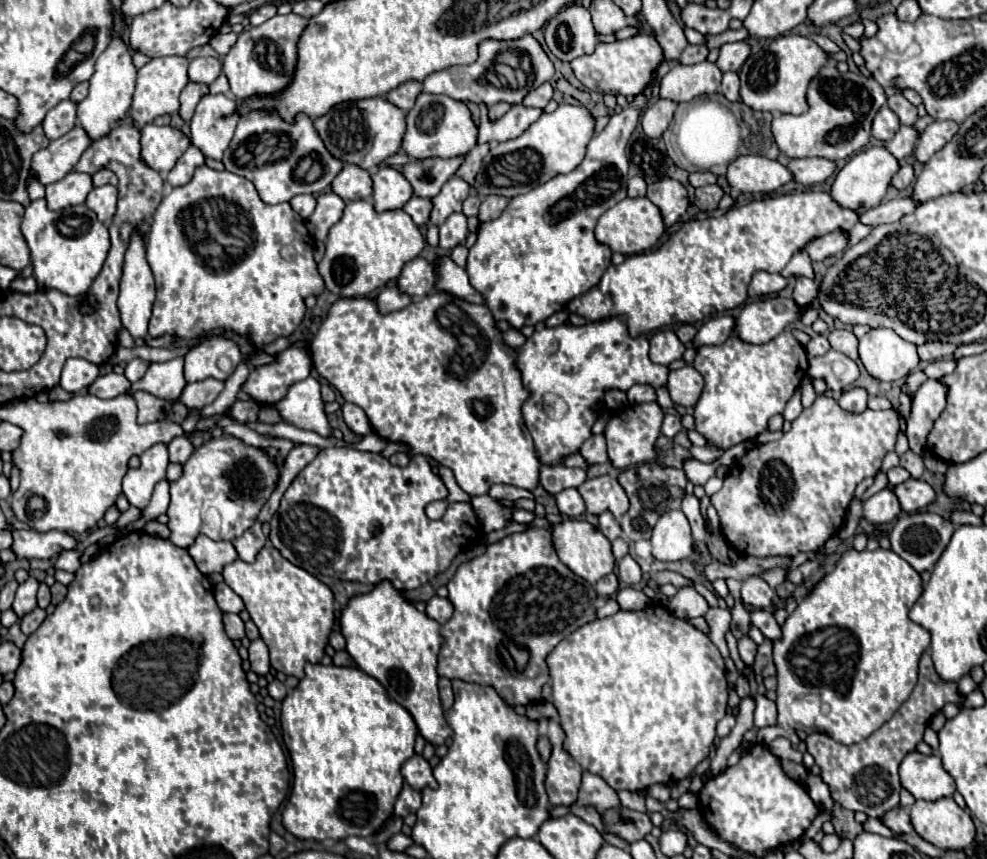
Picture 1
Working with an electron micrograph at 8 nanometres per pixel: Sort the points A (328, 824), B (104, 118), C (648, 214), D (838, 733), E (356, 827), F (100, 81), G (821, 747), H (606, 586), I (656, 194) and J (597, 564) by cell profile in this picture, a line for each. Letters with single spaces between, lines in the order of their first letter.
A E
B F
C
D
G
H
I
J

